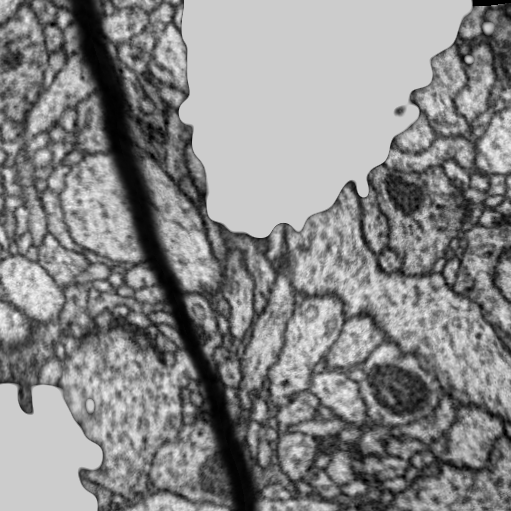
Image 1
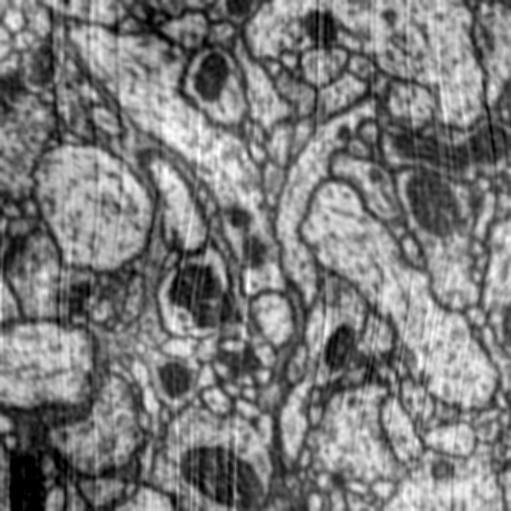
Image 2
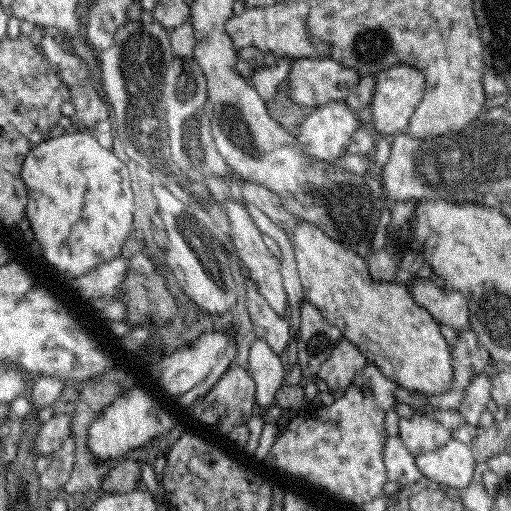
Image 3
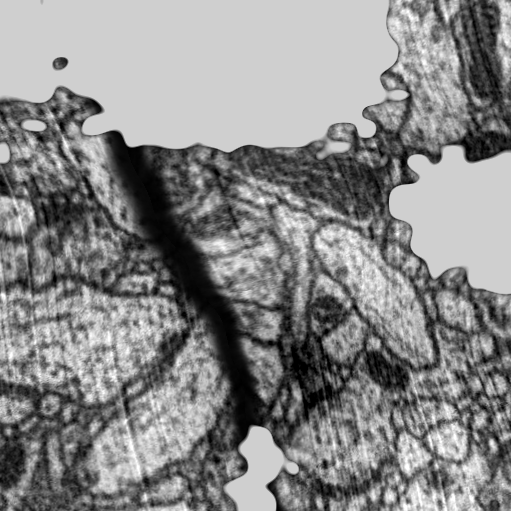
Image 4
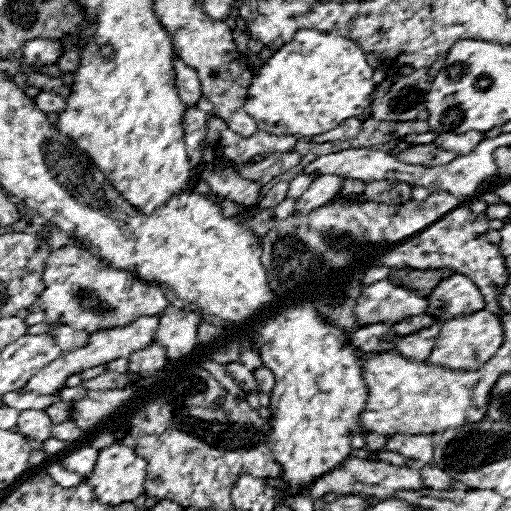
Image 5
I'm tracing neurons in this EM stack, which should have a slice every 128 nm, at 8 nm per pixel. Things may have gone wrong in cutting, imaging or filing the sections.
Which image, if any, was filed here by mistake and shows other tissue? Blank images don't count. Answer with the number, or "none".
none

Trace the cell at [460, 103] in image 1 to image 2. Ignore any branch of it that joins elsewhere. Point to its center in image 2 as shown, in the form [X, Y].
[500, 32]

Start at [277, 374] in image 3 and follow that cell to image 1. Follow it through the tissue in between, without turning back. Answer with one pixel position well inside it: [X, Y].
[238, 291]

